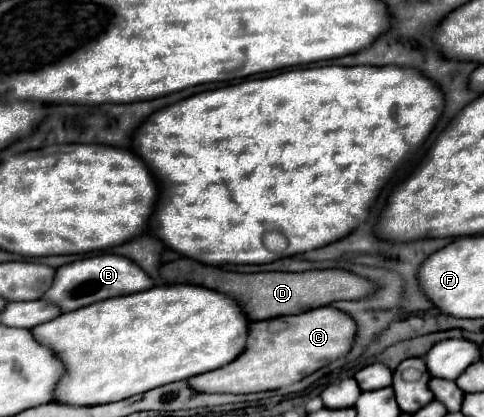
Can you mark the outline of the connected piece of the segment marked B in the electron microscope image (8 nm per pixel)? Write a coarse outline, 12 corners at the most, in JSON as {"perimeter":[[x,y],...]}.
{"perimeter":[[103,253],[61,265],[41,299],[75,311],[147,291],[131,259]]}

